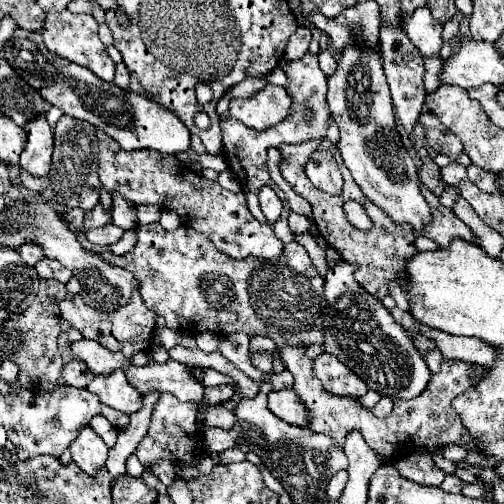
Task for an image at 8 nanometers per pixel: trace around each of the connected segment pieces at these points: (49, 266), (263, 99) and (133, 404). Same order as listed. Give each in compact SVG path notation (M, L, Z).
M46 256L40 258L34 264L34 268L40 274L40 278L56 278L56 280L60 280L64 284L72 278L72 272L66 266L62 266L58 260L54 260L54 258L46 258Z
M266 84L250 98L230 100L230 116L254 130L266 130L286 118L290 110L290 96L282 86Z
M116 370L108 376L94 376L94 380L86 388L96 394L106 406L126 414L136 412L142 404L142 394L128 384L122 370Z

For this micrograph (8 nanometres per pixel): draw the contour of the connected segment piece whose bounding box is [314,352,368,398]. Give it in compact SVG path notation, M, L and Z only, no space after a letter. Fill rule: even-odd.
M326 352L314 360L314 374L322 380L324 388L332 394L360 398L368 392L368 386L364 384L364 380L360 380L336 356Z

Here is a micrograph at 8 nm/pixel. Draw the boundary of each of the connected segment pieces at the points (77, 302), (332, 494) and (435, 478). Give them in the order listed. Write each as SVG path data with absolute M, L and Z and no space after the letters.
M132 292L132 296L128 298L128 304L118 308L116 312L110 312L110 314L108 312L94 312L94 308L88 306L80 294L68 294L64 300L58 302L58 306L60 306L60 316L64 320L68 320L74 328L78 328L84 334L84 338L96 340L112 352L122 350L128 360L132 360L136 352L150 352L152 350L152 336L156 330L156 312L146 308L140 292Z
M346 470L339 471L330 480L326 487L326 494L329 500L337 501L345 488L348 481L348 473Z
M414 452L402 460L398 460L394 466L400 472L400 476L422 484L422 486L440 486L442 480L446 478L446 472L442 472L434 460L434 454L430 452Z

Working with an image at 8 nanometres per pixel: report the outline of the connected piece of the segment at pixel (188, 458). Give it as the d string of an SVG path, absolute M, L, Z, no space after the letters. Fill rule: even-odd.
M164 392L160 396L152 414L148 434L142 438L142 442L136 448L136 456L142 462L144 472L152 472L150 466L156 464L158 460L170 460L176 466L184 464L188 468L198 468L204 456L194 456L194 432L198 432L196 414L198 414L198 408L194 402L180 402L170 392Z

